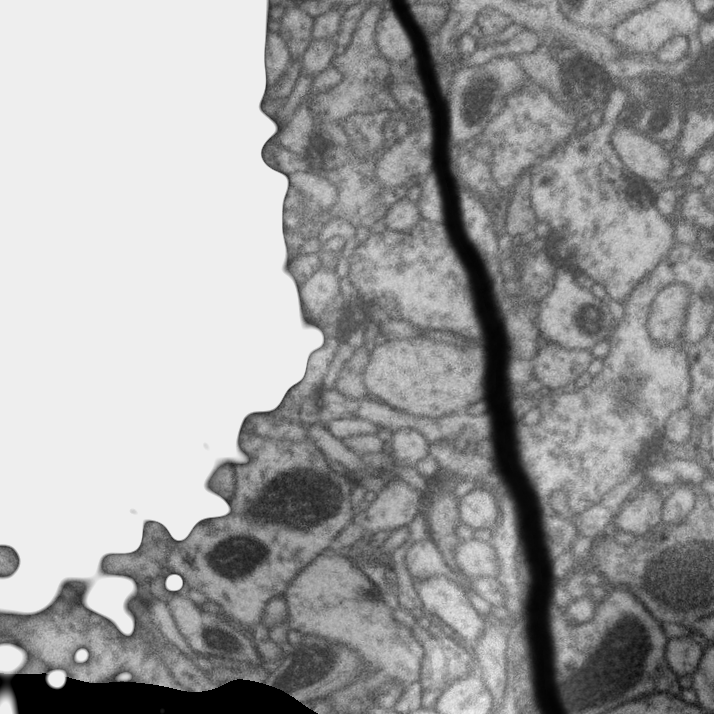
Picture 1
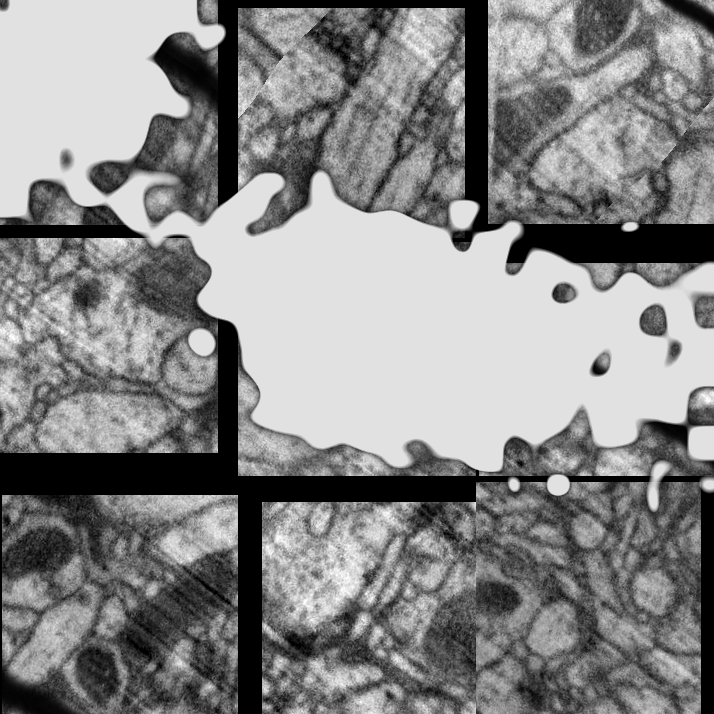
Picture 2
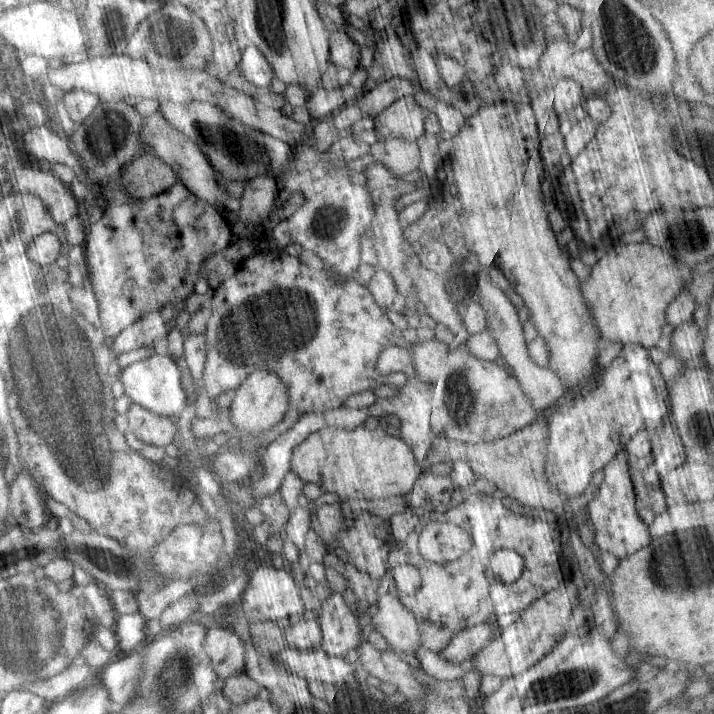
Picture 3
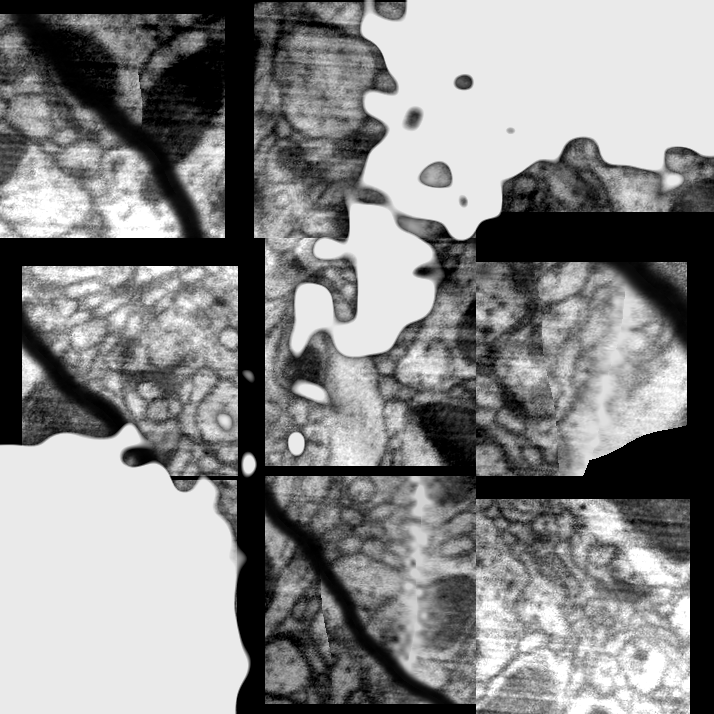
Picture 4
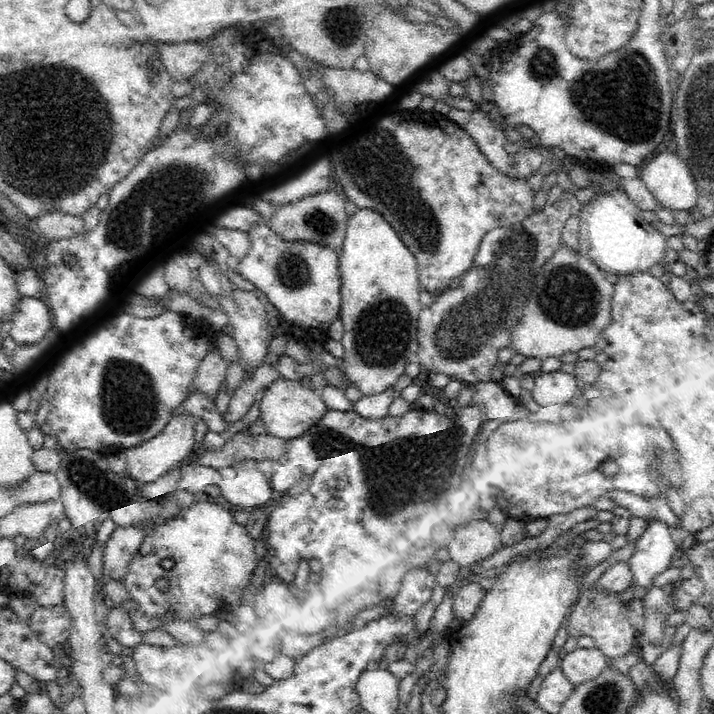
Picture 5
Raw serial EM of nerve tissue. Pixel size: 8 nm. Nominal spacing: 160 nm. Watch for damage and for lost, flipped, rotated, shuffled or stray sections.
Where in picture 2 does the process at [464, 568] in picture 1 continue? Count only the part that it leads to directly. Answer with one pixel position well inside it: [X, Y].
[608, 619]

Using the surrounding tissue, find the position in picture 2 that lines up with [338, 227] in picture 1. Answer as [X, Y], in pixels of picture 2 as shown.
[9, 293]

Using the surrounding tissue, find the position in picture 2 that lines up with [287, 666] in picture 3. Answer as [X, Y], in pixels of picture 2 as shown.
[634, 662]

